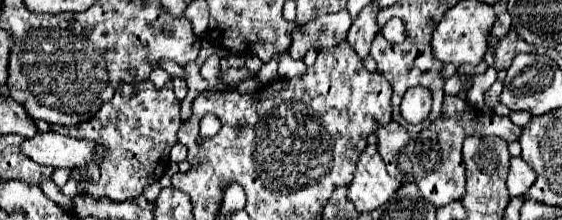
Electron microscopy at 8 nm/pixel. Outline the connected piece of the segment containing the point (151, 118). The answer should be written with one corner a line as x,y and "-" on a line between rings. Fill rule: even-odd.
150,80
138,84
120,84
114,98
86,122
76,126
58,126
54,124
54,132
62,132
72,138
94,138
94,142
108,148
110,156
102,164
94,168
72,170
76,180
90,176
88,194
106,196
110,200
128,200
142,194
146,184
160,180
166,172
170,160
170,148
178,142
176,132
180,128
180,100
172,92
172,82
164,88
154,88

